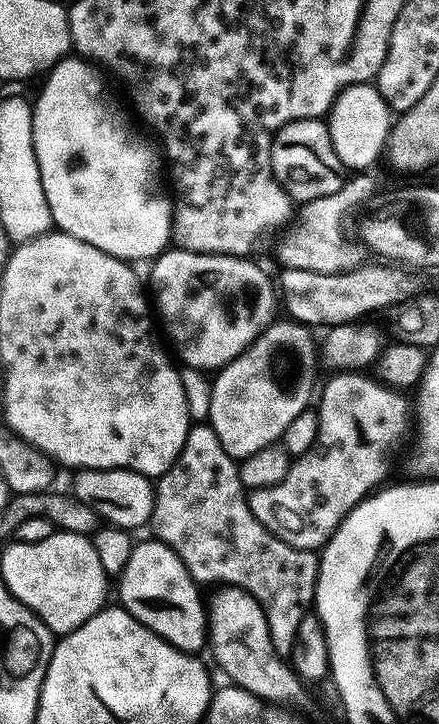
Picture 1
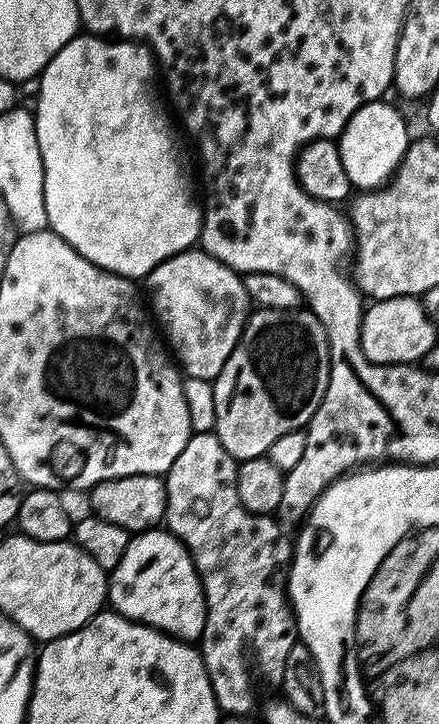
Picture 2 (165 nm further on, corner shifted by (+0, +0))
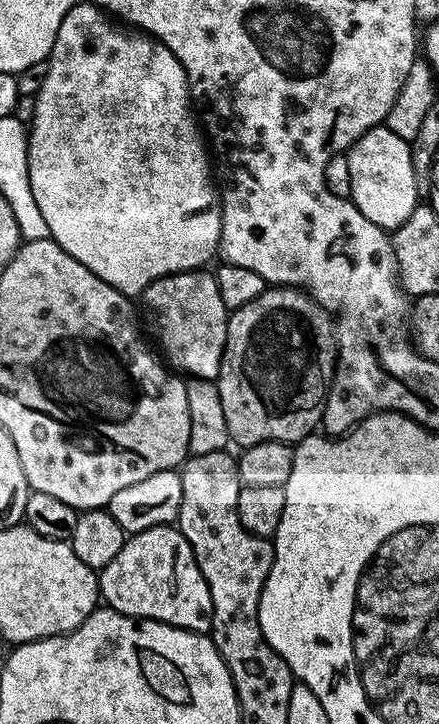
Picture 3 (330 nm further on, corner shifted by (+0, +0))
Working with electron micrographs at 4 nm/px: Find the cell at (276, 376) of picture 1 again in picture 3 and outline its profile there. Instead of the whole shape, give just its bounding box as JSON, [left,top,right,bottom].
[218,286,336,449]

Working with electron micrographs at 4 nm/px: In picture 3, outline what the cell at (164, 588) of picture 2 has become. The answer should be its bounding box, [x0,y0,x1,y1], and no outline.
[98,524,212,634]

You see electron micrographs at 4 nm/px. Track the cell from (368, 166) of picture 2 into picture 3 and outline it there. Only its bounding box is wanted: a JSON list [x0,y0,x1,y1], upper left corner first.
[346,126,418,228]

